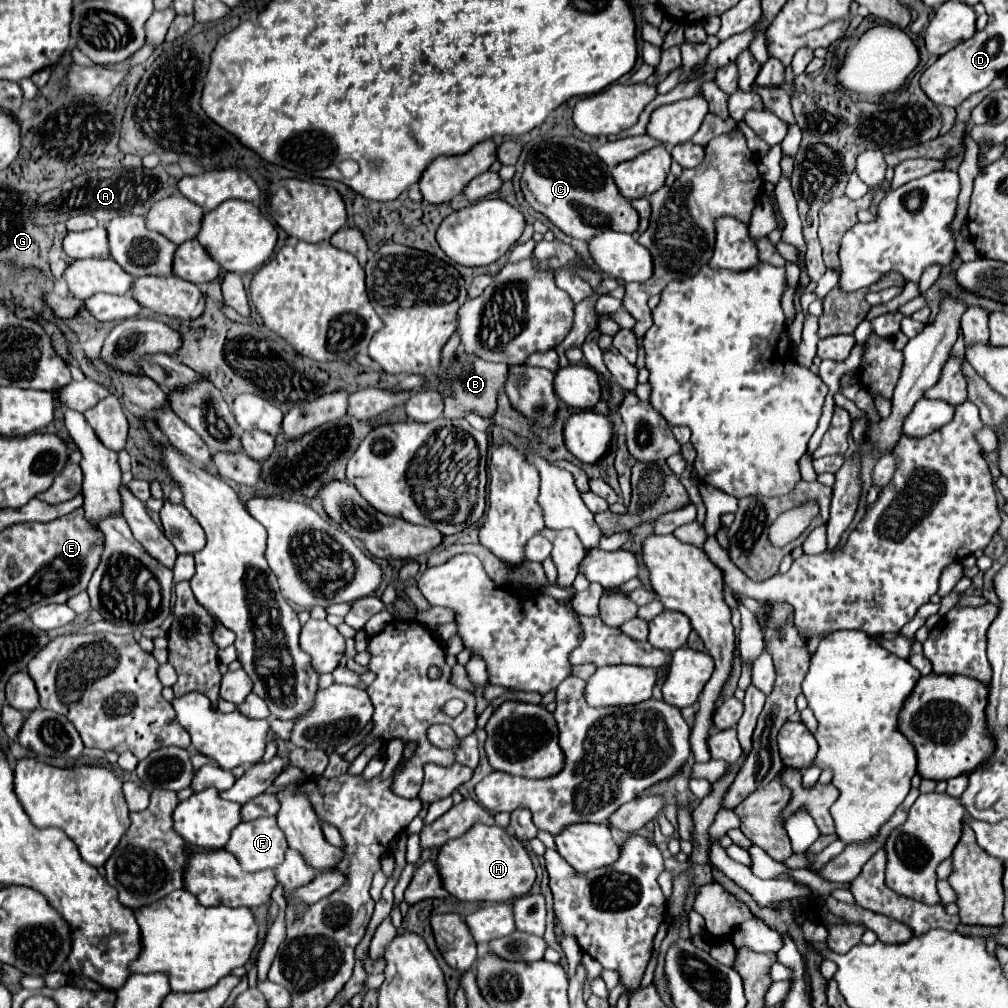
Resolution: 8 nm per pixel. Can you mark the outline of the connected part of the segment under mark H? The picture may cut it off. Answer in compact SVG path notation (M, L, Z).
M475 824L461 838L449 840L437 856L443 888L465 902L507 902L525 896L535 882L535 868L523 844L501 826Z

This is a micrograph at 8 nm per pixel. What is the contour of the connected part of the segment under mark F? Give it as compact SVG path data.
M271 816L237 824L231 832L229 844L225 844L225 850L237 858L245 872L259 872L279 866L287 846L285 834L277 826L275 816Z

